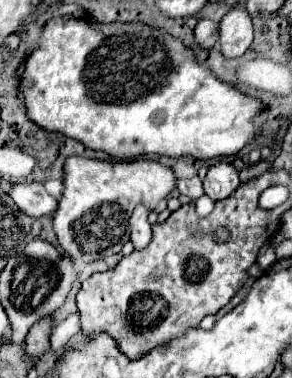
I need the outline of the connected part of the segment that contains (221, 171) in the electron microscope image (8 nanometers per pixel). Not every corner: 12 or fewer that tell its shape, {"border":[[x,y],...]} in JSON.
{"border":[[216,163],[204,179],[212,201],[230,197],[240,185],[230,163]]}

